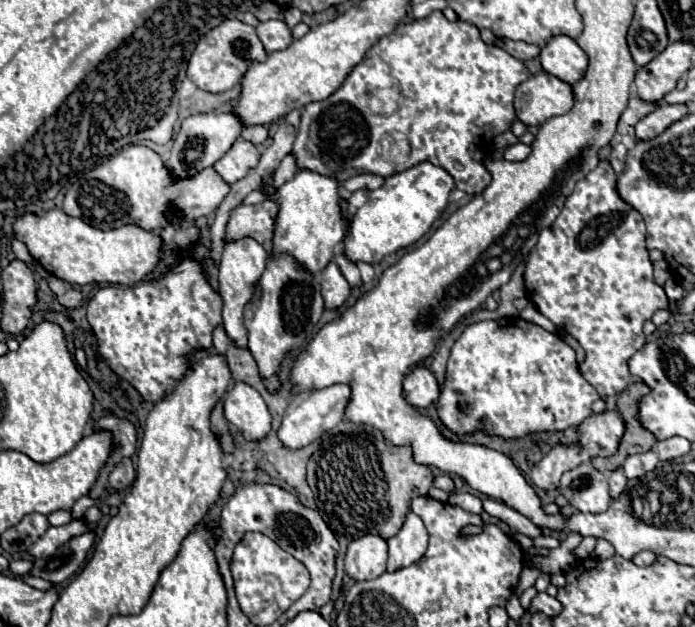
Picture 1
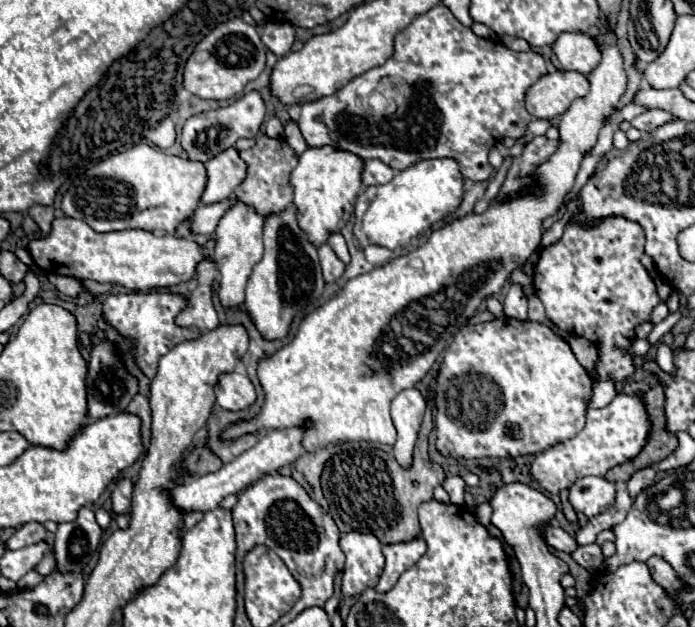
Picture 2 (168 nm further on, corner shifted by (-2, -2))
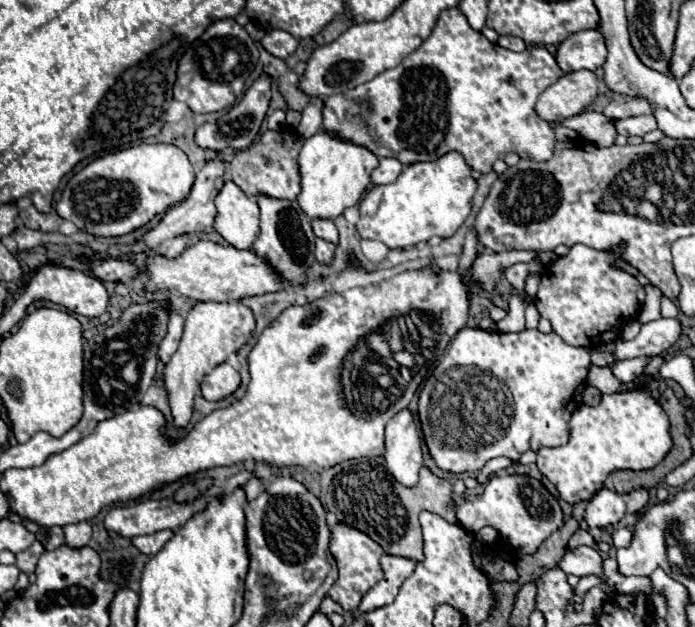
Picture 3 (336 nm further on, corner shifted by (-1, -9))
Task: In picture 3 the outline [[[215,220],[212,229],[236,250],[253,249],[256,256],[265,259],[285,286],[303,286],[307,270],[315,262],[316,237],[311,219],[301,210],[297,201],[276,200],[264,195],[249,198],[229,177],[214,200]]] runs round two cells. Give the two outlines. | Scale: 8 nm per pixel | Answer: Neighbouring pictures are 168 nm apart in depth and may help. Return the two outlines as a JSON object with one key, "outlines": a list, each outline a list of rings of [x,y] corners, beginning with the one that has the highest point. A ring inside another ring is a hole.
{"outlines":[[[[229,177],[214,200],[212,229],[236,250],[251,250],[259,236],[260,209]]],[[[259,195],[256,202],[260,209],[260,232],[252,246],[255,255],[269,263],[285,286],[303,286],[307,280],[307,270],[316,260],[316,237],[311,219],[308,219],[297,201],[276,200]]]]}

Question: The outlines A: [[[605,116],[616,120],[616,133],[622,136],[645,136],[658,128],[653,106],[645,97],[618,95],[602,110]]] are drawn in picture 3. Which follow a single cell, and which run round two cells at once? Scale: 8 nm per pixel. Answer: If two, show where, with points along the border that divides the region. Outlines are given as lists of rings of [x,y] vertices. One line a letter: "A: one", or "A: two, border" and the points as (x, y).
A: two, border (652, 115), (630, 115), (616, 121)

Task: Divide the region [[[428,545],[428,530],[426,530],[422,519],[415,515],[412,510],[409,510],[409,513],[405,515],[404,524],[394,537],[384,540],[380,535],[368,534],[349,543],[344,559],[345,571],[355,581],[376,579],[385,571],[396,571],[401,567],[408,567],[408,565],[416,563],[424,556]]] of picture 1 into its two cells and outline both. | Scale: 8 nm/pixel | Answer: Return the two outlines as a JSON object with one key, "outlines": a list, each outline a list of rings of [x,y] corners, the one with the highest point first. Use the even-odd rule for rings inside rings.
{"outlines":[[[[412,510],[405,515],[404,524],[394,537],[387,540],[387,571],[392,572],[401,567],[408,567],[420,560],[429,545],[428,530],[422,519]]],[[[368,534],[348,544],[346,574],[355,581],[376,579],[387,571],[388,544],[380,535]]]]}

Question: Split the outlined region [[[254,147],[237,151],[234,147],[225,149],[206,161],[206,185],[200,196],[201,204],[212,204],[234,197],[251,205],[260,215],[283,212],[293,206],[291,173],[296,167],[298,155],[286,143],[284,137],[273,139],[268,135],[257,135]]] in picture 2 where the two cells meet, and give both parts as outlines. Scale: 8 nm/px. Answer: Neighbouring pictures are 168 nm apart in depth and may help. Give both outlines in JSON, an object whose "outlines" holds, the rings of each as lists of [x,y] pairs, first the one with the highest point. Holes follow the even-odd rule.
{"outlines":[[[[257,135],[254,147],[239,152],[240,158],[246,163],[246,178],[237,185],[234,198],[240,199],[246,205],[251,205],[260,215],[283,212],[293,206],[293,188],[291,173],[296,167],[298,155],[286,143],[284,137],[273,139],[268,135]]],[[[234,147],[225,149],[206,161],[206,185],[201,204],[212,204],[234,197],[237,185],[246,178],[246,163]]]]}

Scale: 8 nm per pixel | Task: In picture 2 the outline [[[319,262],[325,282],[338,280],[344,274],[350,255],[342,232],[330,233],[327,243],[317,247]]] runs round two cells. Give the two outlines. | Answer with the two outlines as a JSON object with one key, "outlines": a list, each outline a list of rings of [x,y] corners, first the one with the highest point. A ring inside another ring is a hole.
{"outlines":[[[[342,232],[330,233],[327,239],[327,245],[332,247],[334,253],[339,257],[344,264],[350,263],[350,255],[345,238]]],[[[327,243],[317,247],[317,250],[324,281],[330,283],[338,280],[344,274],[346,264],[340,261]]]]}

